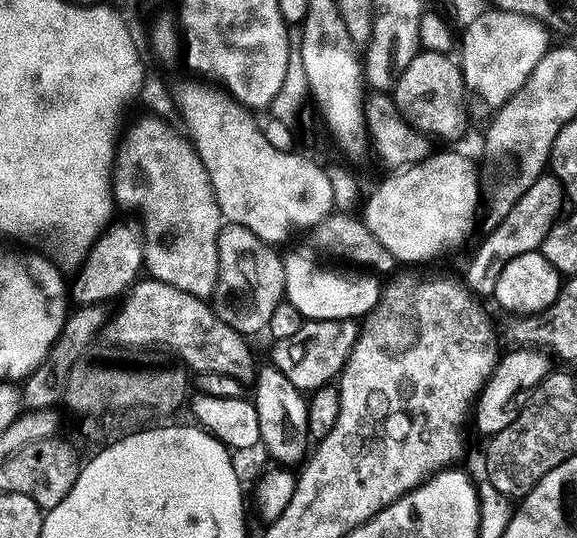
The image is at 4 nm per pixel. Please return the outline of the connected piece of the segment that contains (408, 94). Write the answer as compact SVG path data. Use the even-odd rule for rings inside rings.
M420 50L406 64L406 72L396 81L394 101L400 115L415 130L436 138L460 138L468 122L468 106L464 103L464 72L452 54L439 54ZM436 137L436 138L435 138Z

